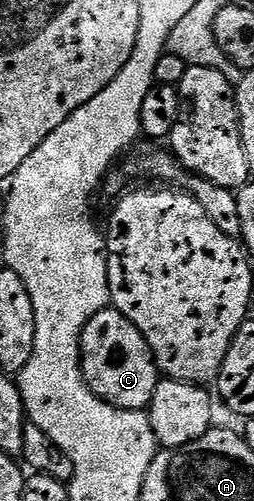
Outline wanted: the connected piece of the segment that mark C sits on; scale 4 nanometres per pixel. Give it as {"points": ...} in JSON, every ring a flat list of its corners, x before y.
{"points":[[104,308,86,322,80,335,80,366,89,390,107,404,138,412,152,403,158,383,156,360,144,335,115,308]]}

